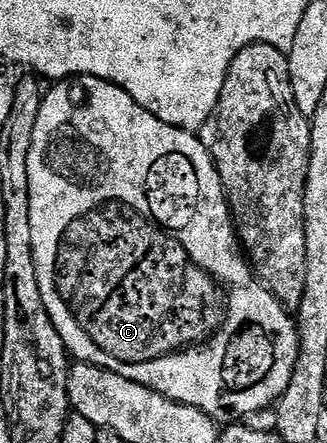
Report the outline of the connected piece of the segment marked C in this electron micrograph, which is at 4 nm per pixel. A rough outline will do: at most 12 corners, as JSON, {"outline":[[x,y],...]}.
{"outline":[[47,88],[30,241],[73,360],[220,425],[298,361],[193,132]]}

